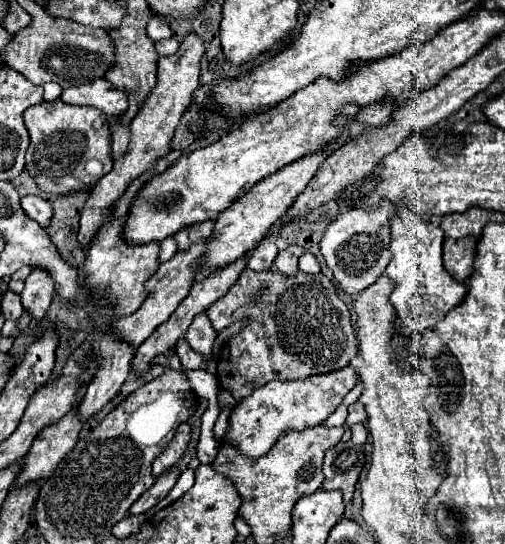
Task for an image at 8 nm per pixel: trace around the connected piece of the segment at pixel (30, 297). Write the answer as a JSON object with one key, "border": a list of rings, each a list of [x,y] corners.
{"border":[[[33,267],[31,275],[25,279],[25,289],[21,291],[23,307],[33,313],[35,319],[43,319],[55,293],[55,281],[49,271]]]}

